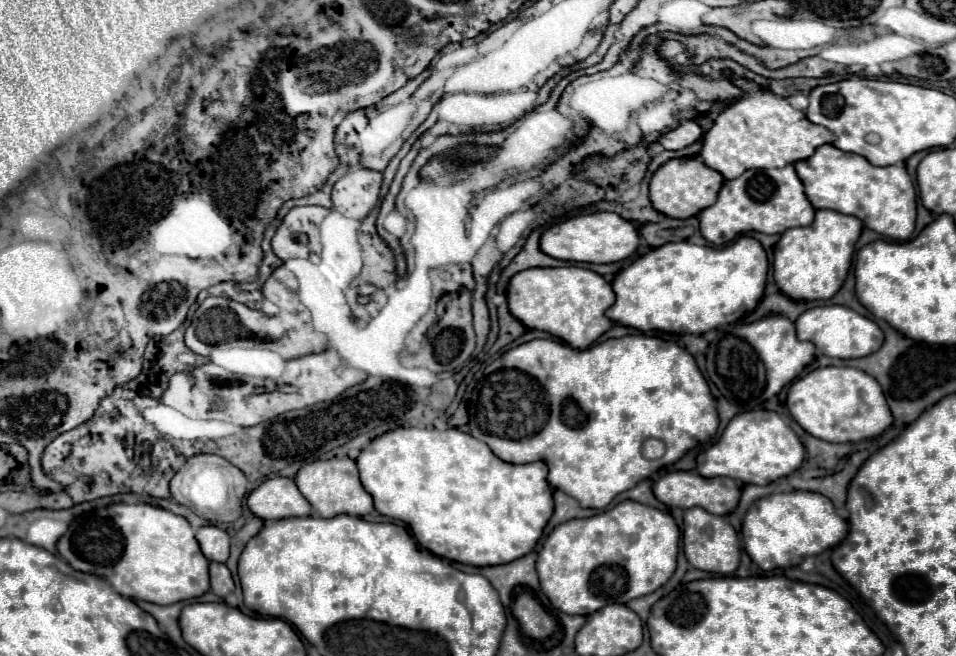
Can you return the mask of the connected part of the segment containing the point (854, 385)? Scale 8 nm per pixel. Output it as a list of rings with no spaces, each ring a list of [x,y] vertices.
[[[826,366],[808,372],[788,388],[786,406],[792,418],[814,438],[844,444],[880,436],[892,424],[892,412],[876,378],[856,368]]]

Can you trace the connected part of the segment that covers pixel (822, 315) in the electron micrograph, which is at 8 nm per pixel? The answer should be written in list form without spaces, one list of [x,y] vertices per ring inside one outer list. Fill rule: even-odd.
[[[836,304],[816,306],[806,310],[796,320],[796,334],[798,334],[798,340],[812,342],[824,356],[832,356],[832,358],[862,358],[880,350],[884,342],[884,332],[874,320],[864,318],[858,312],[846,306],[836,306]]]

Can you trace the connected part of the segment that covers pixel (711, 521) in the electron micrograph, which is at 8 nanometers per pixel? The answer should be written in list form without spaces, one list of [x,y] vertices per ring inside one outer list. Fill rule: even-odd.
[[[690,508],[684,512],[684,554],[688,562],[698,570],[714,574],[732,574],[740,564],[740,546],[736,530],[722,516],[714,516],[704,508]]]

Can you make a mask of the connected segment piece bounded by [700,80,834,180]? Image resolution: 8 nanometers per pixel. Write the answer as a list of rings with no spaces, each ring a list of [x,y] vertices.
[[[732,80],[734,84],[748,84],[746,94],[728,106],[704,134],[700,158],[706,166],[720,172],[726,180],[742,176],[746,170],[768,170],[796,164],[814,154],[822,144],[832,144],[834,134],[818,124],[812,124],[804,112],[792,108],[786,98],[758,90],[750,80]]]

